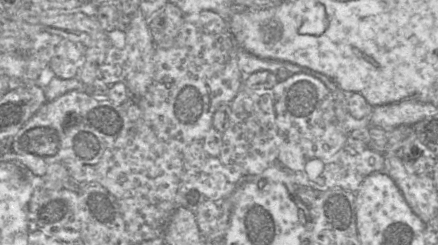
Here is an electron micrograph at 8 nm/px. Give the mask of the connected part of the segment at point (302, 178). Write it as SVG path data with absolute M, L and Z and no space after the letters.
M367 148L362 152L351 150L340 152L325 163L322 173L316 179L310 179L305 170L290 174L292 182L317 192L333 188L342 188L356 193L364 179L374 172L383 171L385 155Z

